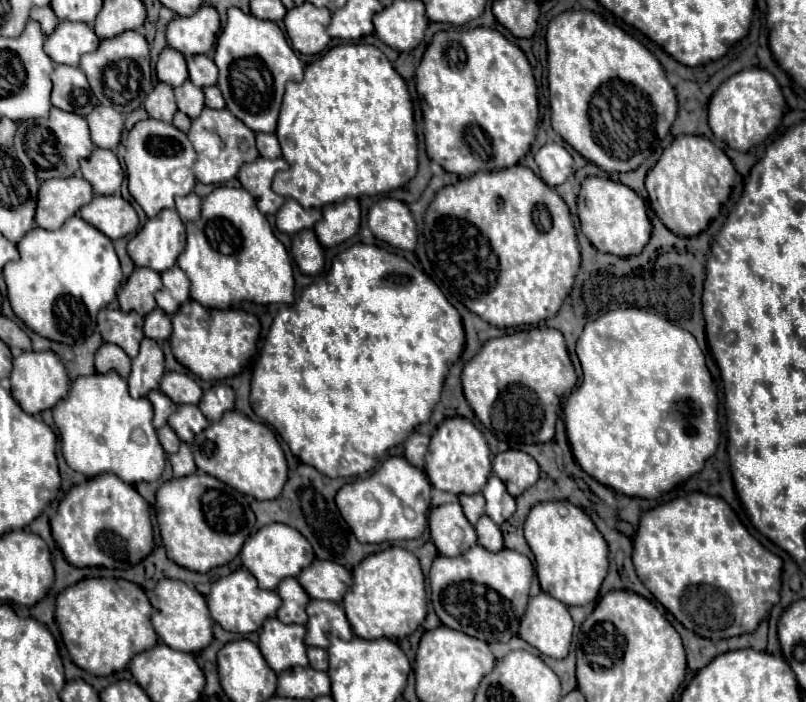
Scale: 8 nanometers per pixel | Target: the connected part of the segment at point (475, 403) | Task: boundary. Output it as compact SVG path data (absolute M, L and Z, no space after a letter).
M535 327L529 331L519 331L513 335L503 335L497 339L489 339L479 353L463 367L461 371L461 383L463 393L469 403L469 407L475 411L477 419L499 439L507 441L511 447L525 443L547 443L555 435L555 423L559 417L559 405L561 397L569 393L575 383L577 375L573 369L573 363L567 353L565 339L559 331L547 329L547 327Z

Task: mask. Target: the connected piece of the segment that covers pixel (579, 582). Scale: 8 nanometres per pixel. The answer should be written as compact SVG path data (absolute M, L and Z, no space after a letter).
M569 501L537 503L525 521L525 541L529 543L541 589L565 605L587 605L597 599L607 575L609 549L589 515Z

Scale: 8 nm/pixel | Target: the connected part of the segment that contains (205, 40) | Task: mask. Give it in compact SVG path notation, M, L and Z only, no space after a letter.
M203 5L191 17L175 17L167 25L167 45L185 57L209 55L219 33L219 13L215 7Z

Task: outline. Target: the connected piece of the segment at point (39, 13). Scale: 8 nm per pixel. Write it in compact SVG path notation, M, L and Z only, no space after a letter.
M33 7L31 19L41 25L41 31L43 31L45 35L51 35L51 33L55 31L55 27L59 25L59 19L57 19L57 15L53 13L51 7Z

